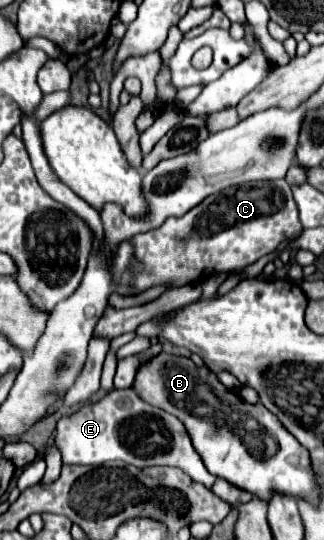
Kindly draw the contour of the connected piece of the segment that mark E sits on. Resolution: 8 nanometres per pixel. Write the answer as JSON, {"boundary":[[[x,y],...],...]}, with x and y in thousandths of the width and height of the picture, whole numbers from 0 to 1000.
{"boundary":[[[414,719],[346,722],[315,741],[253,752],[222,770],[185,774],[167,815],[191,837],[198,859],[210,863],[296,863],[346,852],[377,852],[420,867],[556,867],[568,878],[630,896],[636,904],[654,904],[667,889],[667,881],[636,870],[617,841],[599,833],[568,785],[500,756],[432,741]]]}

